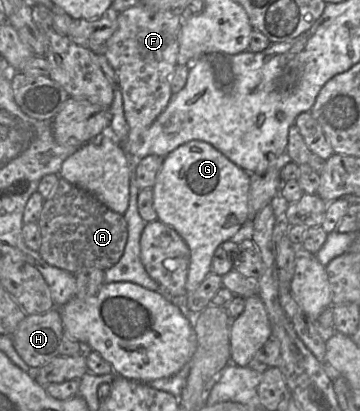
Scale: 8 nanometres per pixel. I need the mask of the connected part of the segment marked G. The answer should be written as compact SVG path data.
M192 140L180 145L164 159L152 187L154 209L158 220L172 227L186 242L190 249L186 290L195 291L211 272L212 258L216 249L225 241L248 236L250 173L229 160L210 143Z

